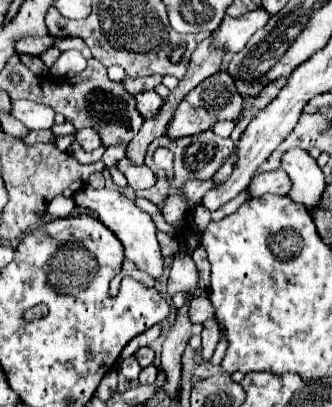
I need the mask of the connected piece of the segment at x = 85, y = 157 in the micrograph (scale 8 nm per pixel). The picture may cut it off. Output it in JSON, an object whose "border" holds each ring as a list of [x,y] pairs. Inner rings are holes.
{"border":[[[74,142],[69,147],[68,152],[72,154],[72,156],[74,156],[74,158],[76,158],[80,163],[90,164],[98,160],[101,160],[105,150],[106,147],[102,145],[101,147],[92,152],[86,152],[81,148],[81,146],[78,143]]]}

